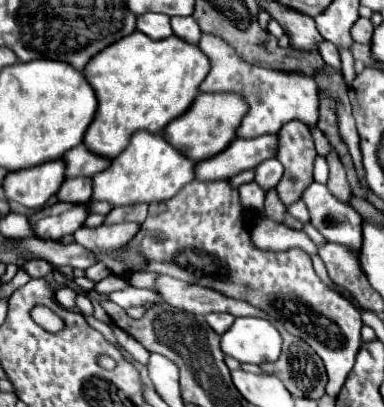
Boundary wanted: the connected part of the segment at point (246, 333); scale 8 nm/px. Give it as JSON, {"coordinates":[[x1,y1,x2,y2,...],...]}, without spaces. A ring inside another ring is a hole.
{"coordinates":[[238,317,222,335,220,349,224,355,240,363,276,361,280,355,282,337,278,329,260,317]]}

